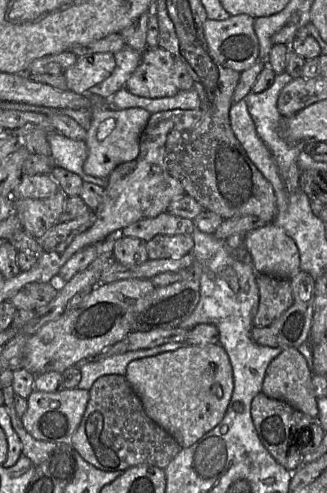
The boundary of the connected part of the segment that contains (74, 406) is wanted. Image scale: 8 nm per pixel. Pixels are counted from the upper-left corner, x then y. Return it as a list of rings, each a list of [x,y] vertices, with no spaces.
[[[78,387],[50,393],[34,390],[27,398],[27,410],[21,421],[28,433],[37,440],[57,444],[70,443],[85,412],[89,391]]]

